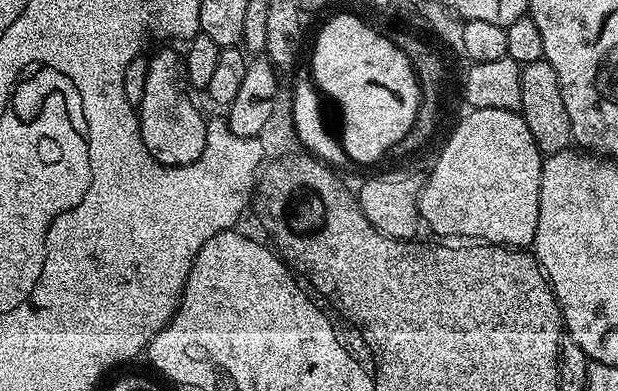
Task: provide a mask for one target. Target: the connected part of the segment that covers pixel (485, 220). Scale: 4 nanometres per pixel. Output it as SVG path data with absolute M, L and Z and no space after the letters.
M473 109L457 123L449 140L441 147L429 179L424 180L419 206L421 221L434 231L434 236L454 235L457 241L484 241L514 249L533 246L535 229L539 225L539 189L543 156L527 129L527 121L517 111L507 109Z

